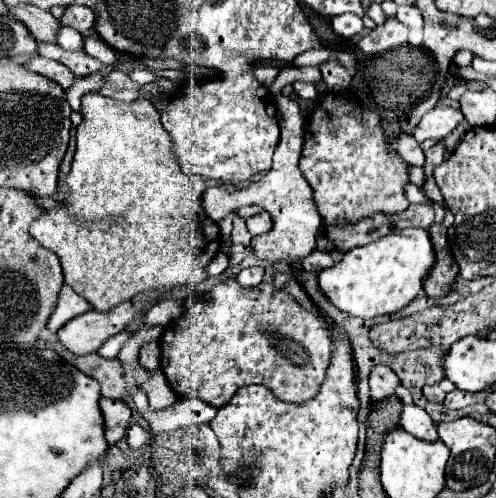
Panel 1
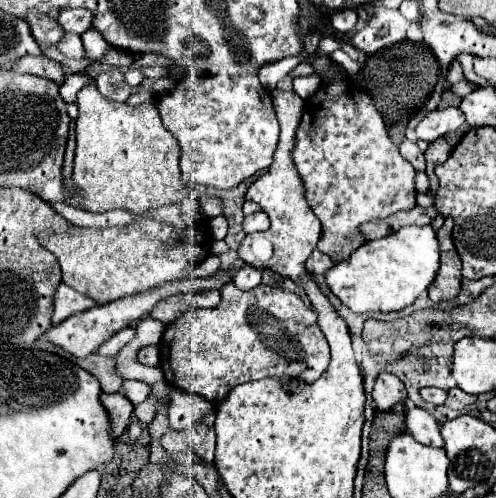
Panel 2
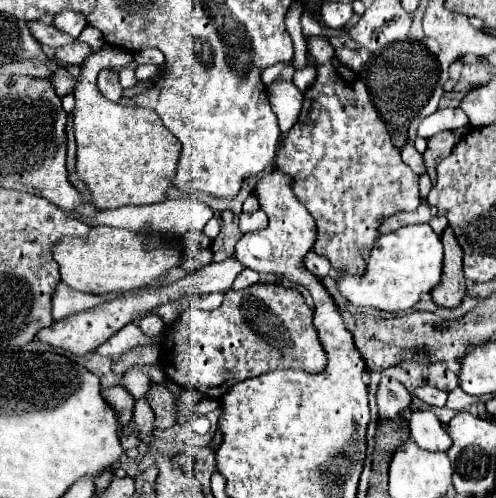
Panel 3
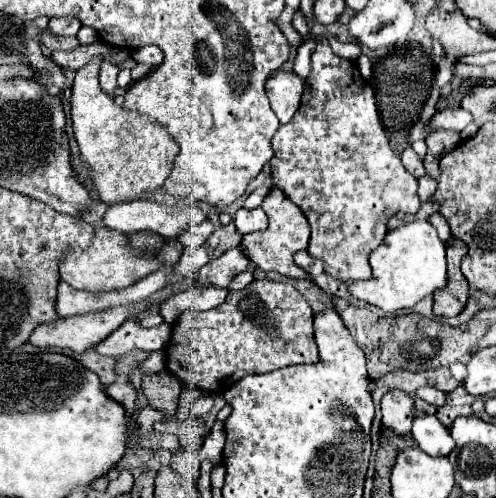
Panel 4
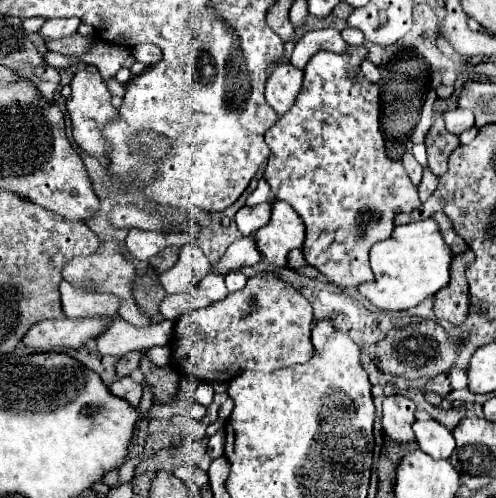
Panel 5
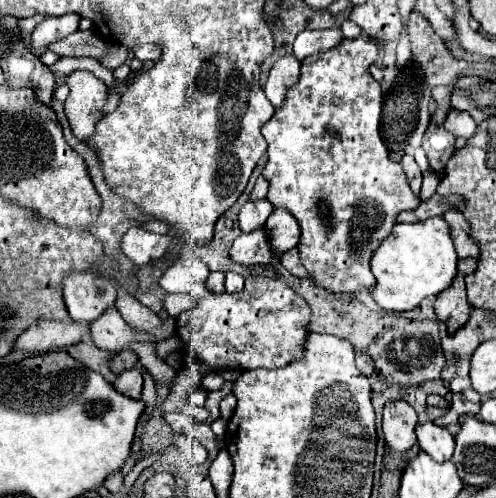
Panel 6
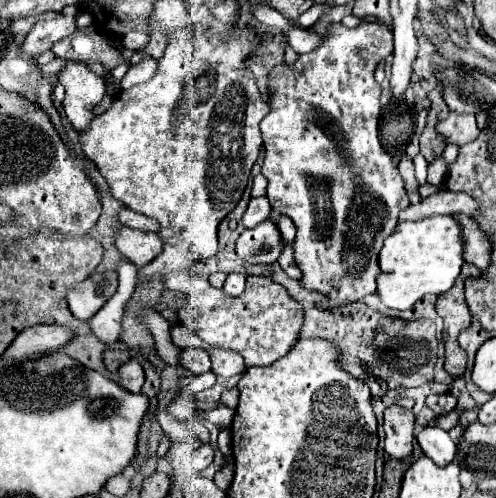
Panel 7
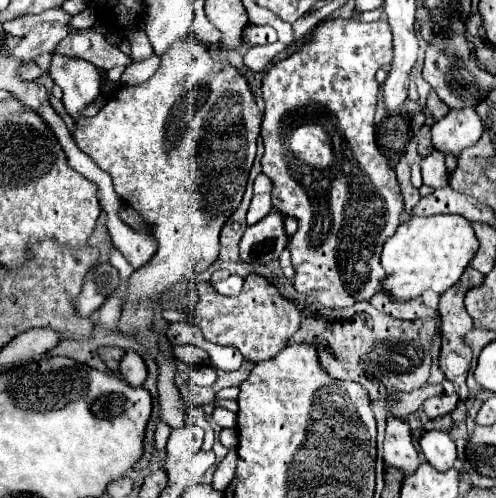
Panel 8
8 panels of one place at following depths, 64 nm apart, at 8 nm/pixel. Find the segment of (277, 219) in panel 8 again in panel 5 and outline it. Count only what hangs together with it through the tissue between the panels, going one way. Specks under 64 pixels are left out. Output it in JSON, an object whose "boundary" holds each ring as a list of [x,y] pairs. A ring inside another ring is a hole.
{"boundary":[[[244,236],[238,242],[234,242],[216,264],[212,264],[212,272],[224,278],[230,272],[236,272],[244,266],[254,266],[258,262],[260,262],[260,252],[252,248],[252,236],[248,238]]]}

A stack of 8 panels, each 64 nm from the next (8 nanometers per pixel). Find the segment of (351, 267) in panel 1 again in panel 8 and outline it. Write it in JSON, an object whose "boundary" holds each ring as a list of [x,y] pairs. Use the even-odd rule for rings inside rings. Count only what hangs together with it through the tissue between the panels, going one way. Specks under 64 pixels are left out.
{"boundary":[[[458,214],[410,218],[402,222],[396,234],[390,236],[384,244],[382,268],[386,270],[386,276],[382,280],[382,290],[400,304],[422,296],[426,290],[442,294],[460,280],[476,248],[478,240],[470,228],[470,222]]]}

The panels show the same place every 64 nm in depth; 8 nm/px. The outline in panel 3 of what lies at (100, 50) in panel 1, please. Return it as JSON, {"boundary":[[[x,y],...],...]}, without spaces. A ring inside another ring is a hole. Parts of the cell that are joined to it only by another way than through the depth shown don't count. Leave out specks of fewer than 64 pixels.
{"boundary":[[[86,26],[84,32],[78,36],[78,40],[86,42],[92,48],[92,52],[98,52],[106,44],[104,38],[102,38],[102,32],[98,28],[94,28],[94,26]]]}

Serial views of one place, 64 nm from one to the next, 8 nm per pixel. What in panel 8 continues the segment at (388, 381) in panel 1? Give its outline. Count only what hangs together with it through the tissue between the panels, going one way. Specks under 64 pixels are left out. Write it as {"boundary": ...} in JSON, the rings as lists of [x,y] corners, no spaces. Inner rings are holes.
{"boundary":[[[388,414],[386,424],[386,440],[384,440],[384,462],[388,466],[396,466],[406,474],[414,472],[420,464],[418,452],[412,444],[410,424],[404,418]]]}

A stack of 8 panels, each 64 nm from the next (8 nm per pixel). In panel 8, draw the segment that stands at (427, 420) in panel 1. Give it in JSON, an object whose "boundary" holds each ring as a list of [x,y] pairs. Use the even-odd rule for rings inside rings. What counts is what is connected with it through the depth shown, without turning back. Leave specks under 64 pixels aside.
{"boundary":[[[426,430],[420,436],[420,448],[426,456],[426,460],[440,472],[454,466],[456,460],[456,444],[450,438],[448,432],[438,430]]]}

